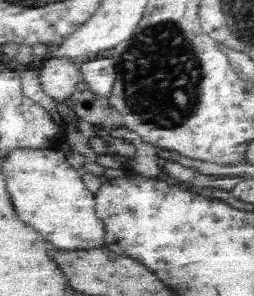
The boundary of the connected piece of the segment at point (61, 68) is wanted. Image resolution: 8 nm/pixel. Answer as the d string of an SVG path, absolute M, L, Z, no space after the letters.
M67 57L49 58L40 69L40 86L49 97L59 103L63 103L82 80L78 62Z

